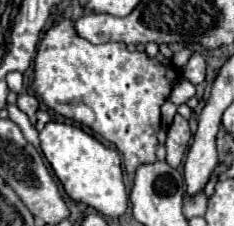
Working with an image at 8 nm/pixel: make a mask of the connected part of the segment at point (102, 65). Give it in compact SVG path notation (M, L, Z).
M62 20L54 24L44 34L34 58L34 92L46 102L50 110L90 126L104 140L116 144L116 148L124 156L124 168L128 174L134 174L138 166L156 160L160 106L168 100L178 78L180 70L176 70L172 64L162 64L156 58L146 56L146 52L128 52L124 42L90 44L88 40L76 36L72 20Z

